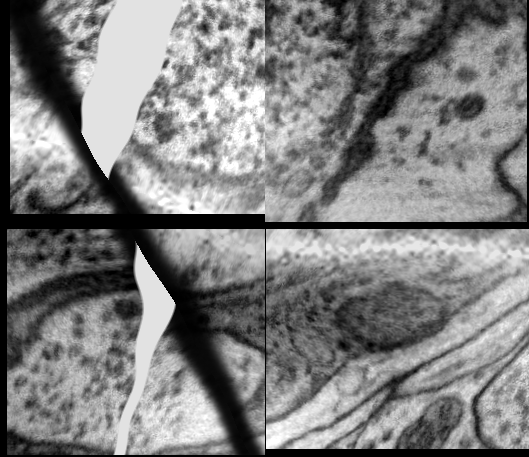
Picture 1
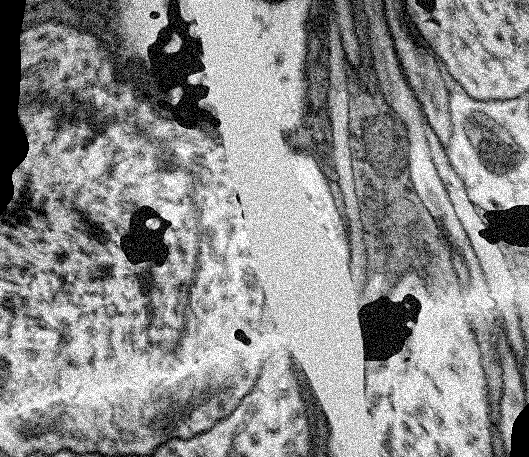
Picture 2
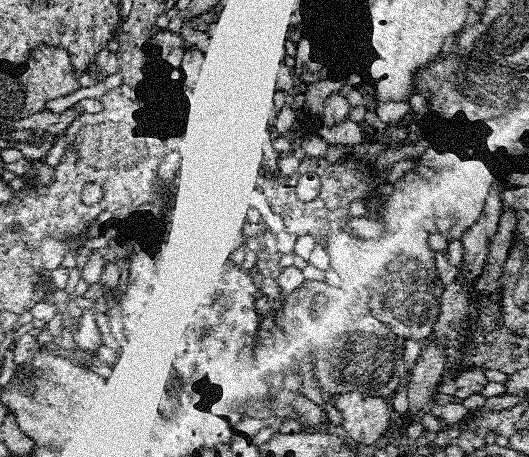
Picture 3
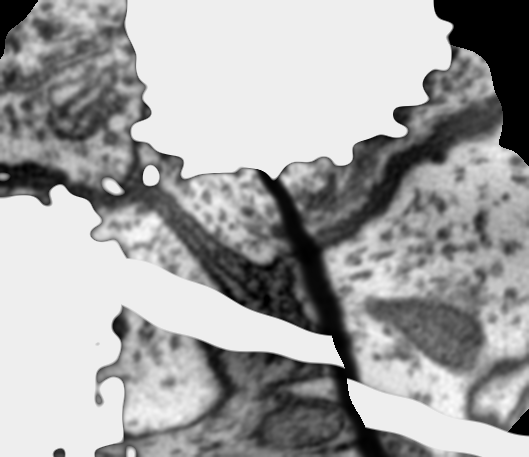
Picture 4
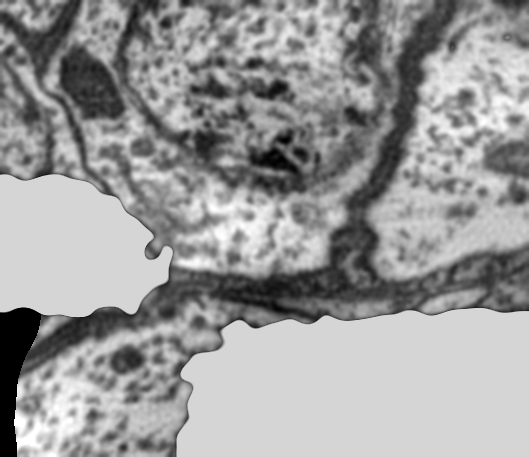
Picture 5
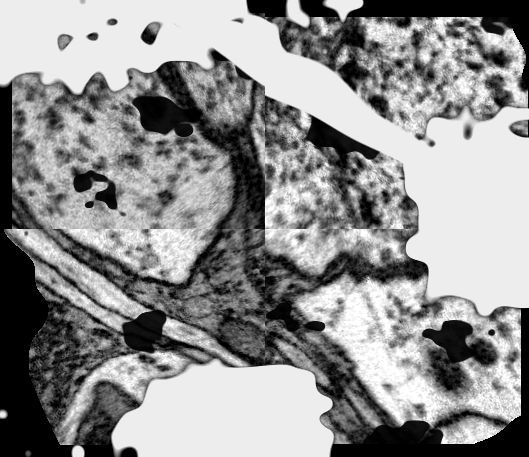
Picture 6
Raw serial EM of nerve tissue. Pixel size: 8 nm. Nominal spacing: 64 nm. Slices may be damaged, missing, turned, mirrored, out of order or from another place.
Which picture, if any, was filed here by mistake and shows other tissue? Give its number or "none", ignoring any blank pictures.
3

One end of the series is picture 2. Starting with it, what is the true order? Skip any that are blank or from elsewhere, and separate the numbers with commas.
2, 1, 6, 5, 4

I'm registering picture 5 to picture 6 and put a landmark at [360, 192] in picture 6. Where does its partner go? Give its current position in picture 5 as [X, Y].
[283, 175]

